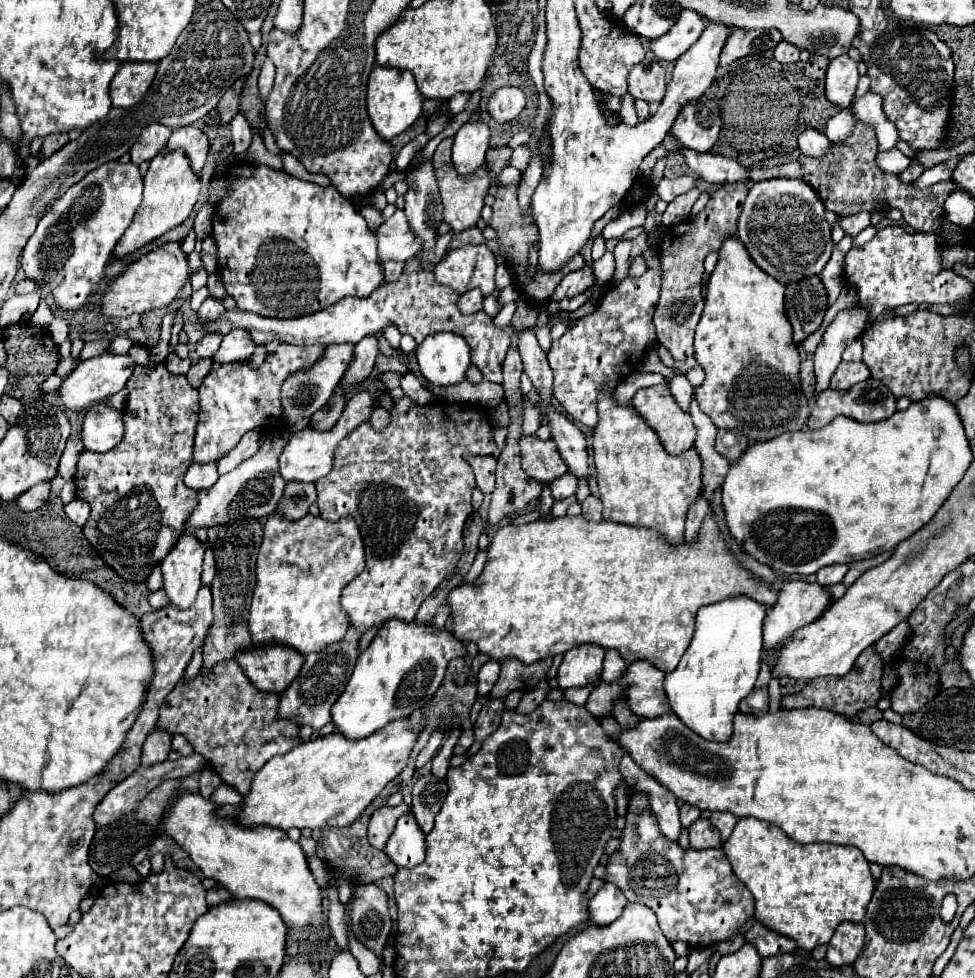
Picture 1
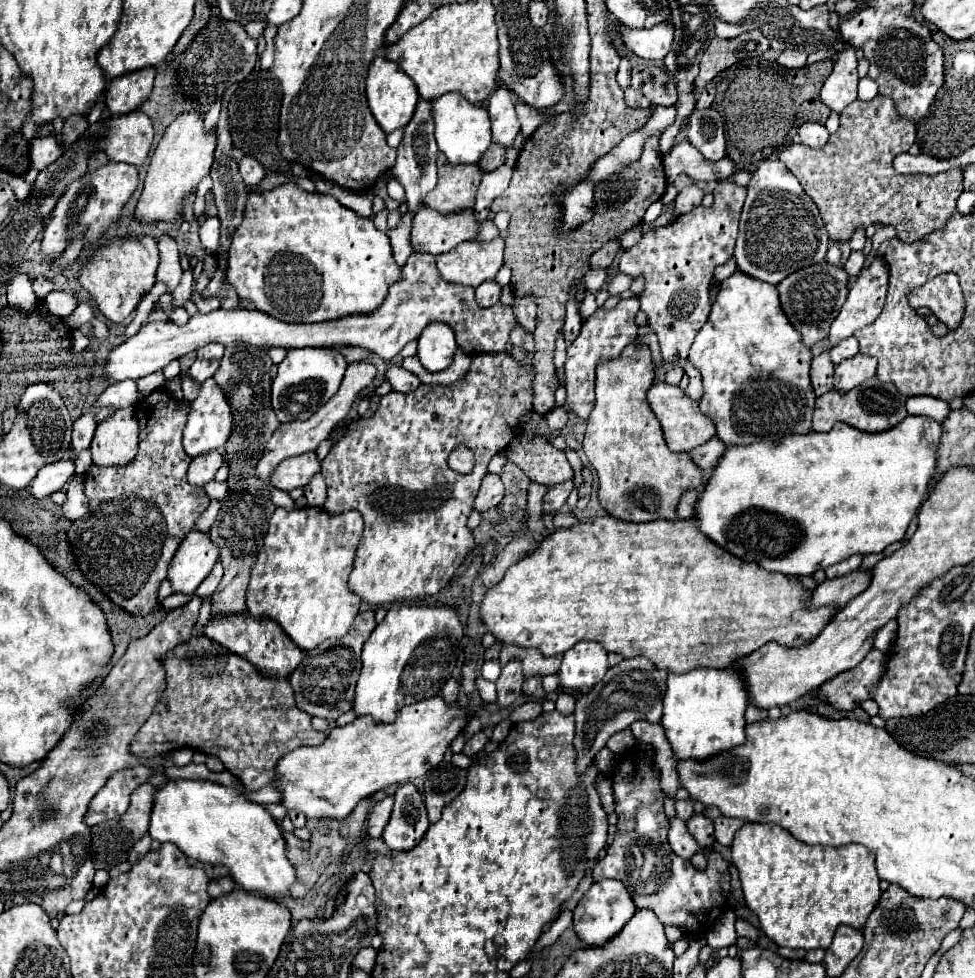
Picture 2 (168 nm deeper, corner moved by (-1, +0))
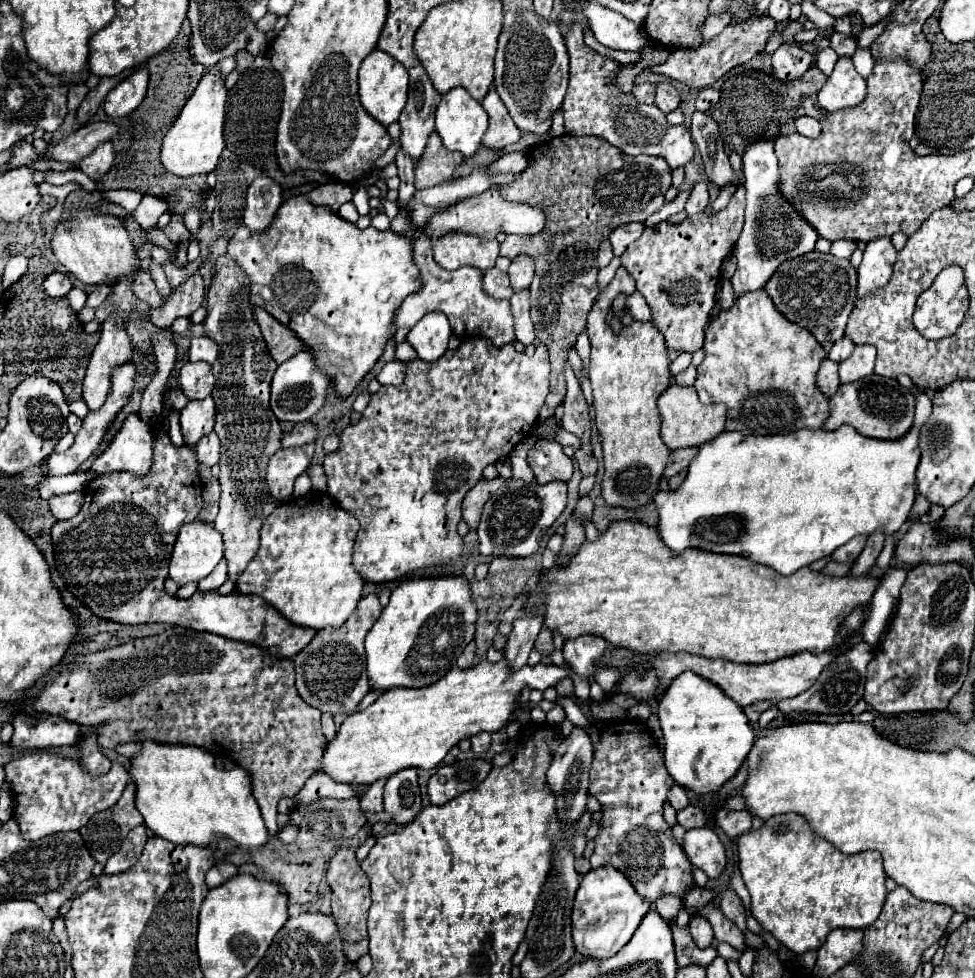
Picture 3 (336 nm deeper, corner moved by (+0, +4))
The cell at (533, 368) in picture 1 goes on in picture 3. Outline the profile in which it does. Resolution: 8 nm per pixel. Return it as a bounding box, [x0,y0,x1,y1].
[508,254,534,292]

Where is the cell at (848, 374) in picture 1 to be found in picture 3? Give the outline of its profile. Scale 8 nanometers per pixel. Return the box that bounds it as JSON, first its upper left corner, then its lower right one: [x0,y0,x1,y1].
[840,344,876,382]

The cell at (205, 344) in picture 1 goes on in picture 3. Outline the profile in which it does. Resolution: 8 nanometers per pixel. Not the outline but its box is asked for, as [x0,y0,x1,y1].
[188,336,218,364]

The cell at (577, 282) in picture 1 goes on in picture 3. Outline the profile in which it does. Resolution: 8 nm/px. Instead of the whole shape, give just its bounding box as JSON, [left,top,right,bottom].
[610,222,644,256]

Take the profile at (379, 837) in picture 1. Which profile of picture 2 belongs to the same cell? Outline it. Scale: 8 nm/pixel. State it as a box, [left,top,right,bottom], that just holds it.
[367,796,393,838]

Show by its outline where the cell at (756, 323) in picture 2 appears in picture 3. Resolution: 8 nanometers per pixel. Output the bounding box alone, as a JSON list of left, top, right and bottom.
[694,290,830,434]

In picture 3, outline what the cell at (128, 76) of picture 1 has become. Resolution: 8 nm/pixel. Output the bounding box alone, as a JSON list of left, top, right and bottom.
[104,70,148,118]

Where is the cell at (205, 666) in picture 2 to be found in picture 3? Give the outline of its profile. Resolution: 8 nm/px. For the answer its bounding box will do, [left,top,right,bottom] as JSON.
[34,626,326,838]

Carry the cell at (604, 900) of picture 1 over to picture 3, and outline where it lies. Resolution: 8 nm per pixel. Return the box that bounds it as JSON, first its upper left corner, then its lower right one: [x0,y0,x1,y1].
[572,866,652,958]

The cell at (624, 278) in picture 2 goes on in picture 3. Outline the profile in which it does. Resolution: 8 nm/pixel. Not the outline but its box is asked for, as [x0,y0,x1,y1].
[586,266,672,508]

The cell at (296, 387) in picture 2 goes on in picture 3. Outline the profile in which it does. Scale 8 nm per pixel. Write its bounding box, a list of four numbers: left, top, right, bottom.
[270,352,330,422]

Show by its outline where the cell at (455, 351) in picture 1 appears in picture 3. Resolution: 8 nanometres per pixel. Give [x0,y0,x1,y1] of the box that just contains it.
[408,312,452,362]

